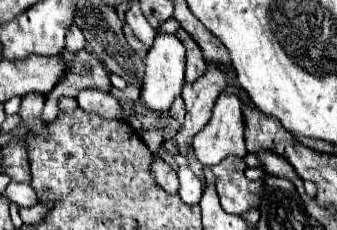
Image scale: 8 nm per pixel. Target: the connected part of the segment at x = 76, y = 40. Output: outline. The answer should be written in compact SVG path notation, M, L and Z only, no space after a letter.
M70 27L68 35L66 35L66 51L68 53L76 53L80 49L86 47L86 41L84 41L84 35L78 27Z

